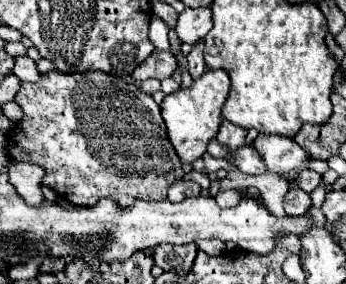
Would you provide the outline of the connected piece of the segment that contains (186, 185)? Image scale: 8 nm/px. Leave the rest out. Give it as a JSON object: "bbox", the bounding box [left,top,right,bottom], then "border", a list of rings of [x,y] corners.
{"bbox":[168,180,200,202],"border":[[[176,180],[172,186],[170,186],[170,192],[168,192],[168,200],[170,202],[178,202],[178,200],[184,200],[186,196],[198,196],[200,194],[200,186],[192,180]]]}

